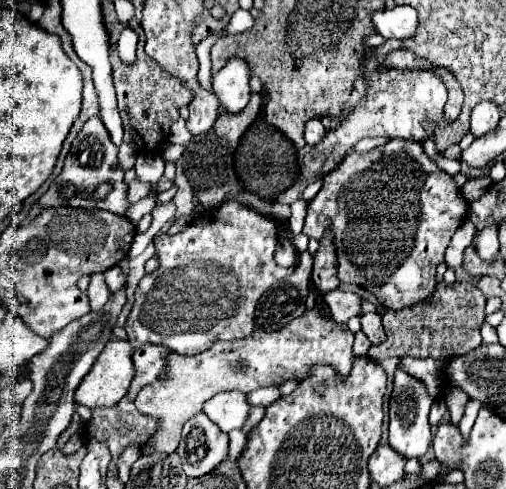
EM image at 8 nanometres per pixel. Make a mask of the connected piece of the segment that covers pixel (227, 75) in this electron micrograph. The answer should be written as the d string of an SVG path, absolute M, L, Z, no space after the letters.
M230 57L224 69L214 75L214 95L218 95L220 105L230 113L240 113L250 101L250 65L242 57Z

